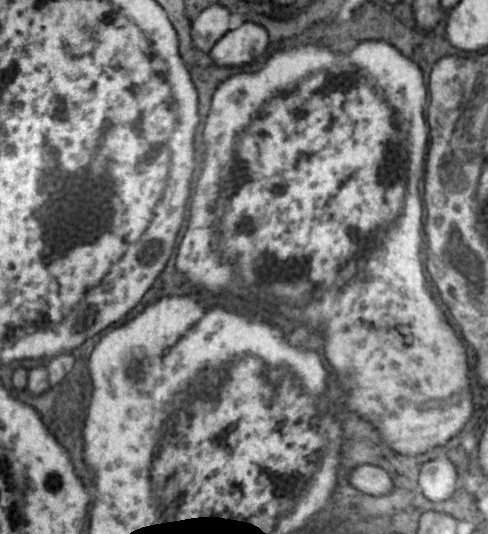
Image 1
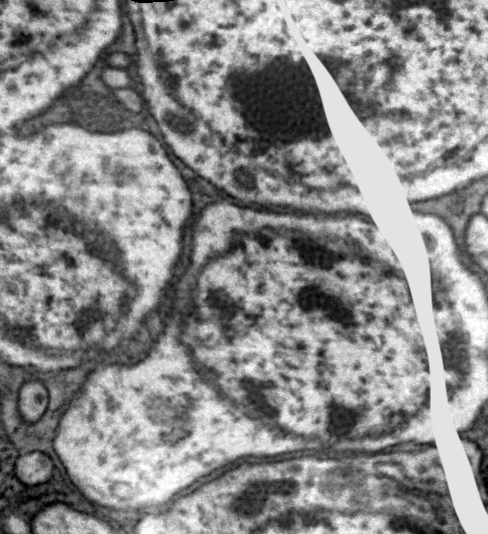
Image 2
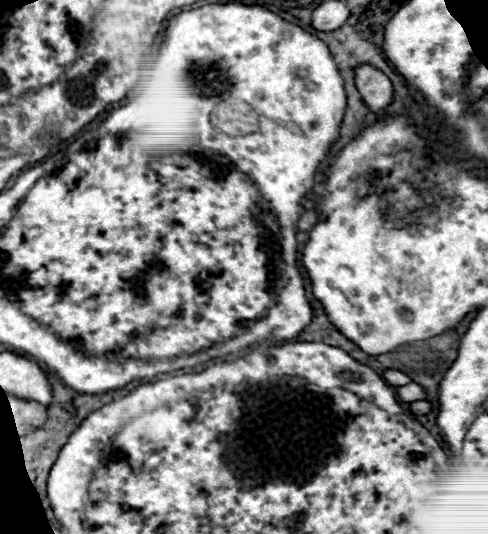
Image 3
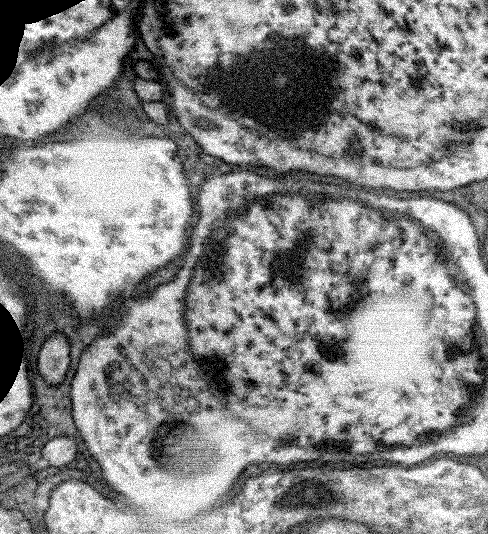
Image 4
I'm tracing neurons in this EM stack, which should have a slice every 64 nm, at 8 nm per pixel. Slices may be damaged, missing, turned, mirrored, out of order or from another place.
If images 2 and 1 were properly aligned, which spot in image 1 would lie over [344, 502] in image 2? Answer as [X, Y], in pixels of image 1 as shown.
[475, 167]

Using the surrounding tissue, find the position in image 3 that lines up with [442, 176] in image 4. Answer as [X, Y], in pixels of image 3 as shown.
[105, 425]

